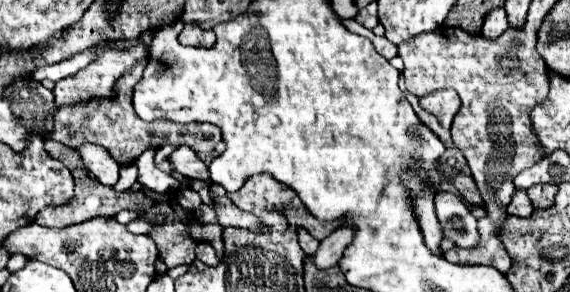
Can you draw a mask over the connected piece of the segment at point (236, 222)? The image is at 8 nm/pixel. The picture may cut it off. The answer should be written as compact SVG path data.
M214 196L214 210L216 210L216 222L226 228L226 226L238 226L238 228L256 228L256 224L260 224L250 212L240 212L240 208L236 208L228 196Z

